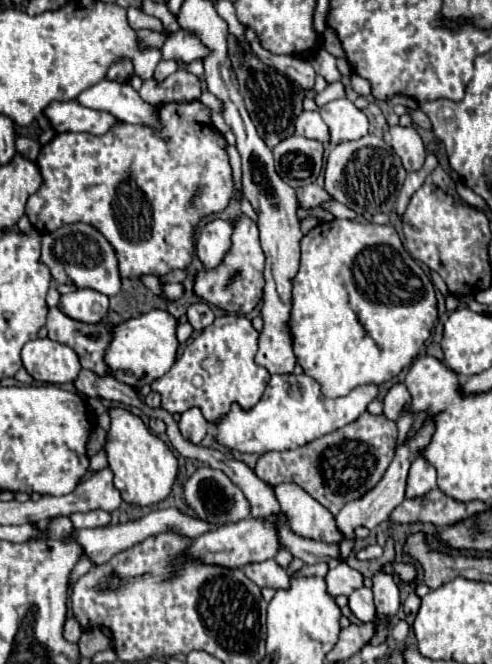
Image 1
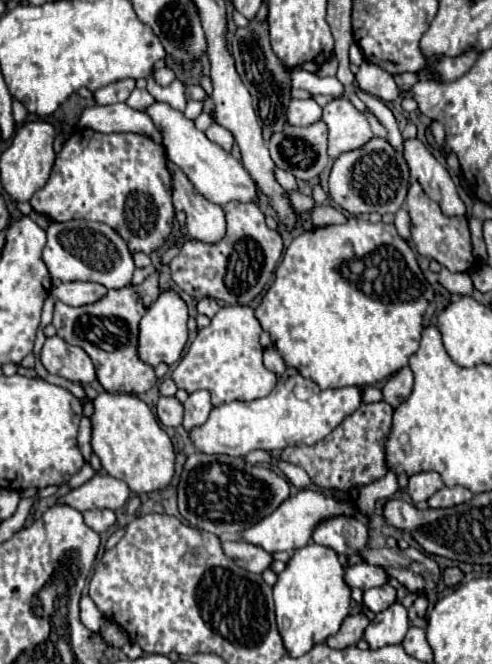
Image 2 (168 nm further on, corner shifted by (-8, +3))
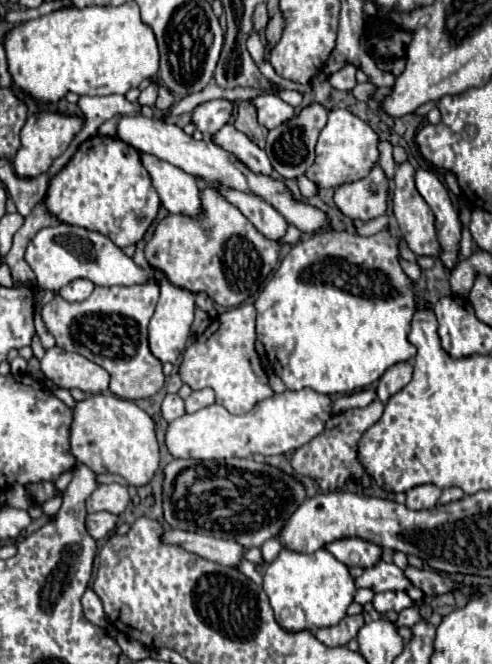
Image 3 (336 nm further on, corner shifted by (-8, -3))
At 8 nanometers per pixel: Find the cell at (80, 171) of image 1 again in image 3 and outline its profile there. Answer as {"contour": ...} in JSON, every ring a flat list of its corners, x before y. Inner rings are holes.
{"contour":[[98,134,84,140,74,152,74,156,70,158,70,162,50,178,44,204,46,204,46,210,54,214,60,222,96,230,108,236,116,246,124,248,130,244,138,244,146,236,150,224,158,216,162,202,156,190,152,190,152,180,148,178,148,172,144,170,144,164,140,162,140,152,118,138]]}

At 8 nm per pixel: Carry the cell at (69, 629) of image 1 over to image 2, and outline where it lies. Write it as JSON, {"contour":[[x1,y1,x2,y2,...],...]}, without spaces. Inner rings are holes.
{"contour":[[82,596,80,600,80,620,92,632,98,632,100,626,104,624,104,616,100,614,98,606,92,602,90,596]]}

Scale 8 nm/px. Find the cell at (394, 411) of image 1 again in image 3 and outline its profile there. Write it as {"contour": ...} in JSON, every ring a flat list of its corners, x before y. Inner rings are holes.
{"contour":[[400,362,400,364,394,364,392,368,388,368,378,384,380,402,386,404,388,398,392,398,392,394,400,392,410,380,412,380,412,364,410,362]]}

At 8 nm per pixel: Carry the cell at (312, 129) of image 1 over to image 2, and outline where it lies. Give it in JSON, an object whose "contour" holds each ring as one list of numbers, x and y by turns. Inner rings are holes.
{"contour":[[290,100,286,108,286,120,294,126,308,126,322,118,322,108,314,100]]}

